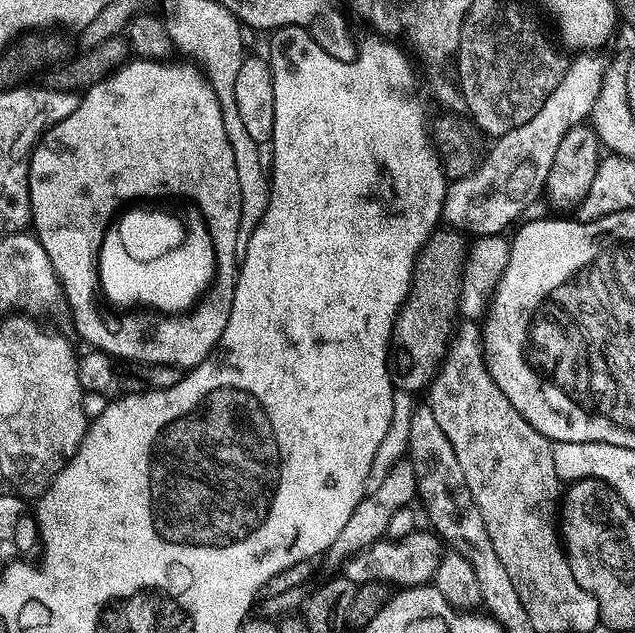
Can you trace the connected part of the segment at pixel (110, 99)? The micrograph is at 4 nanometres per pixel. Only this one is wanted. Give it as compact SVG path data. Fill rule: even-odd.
M134 57L134 58L131 58L131 59L130 59L130 60L129 60L129 61L127 61L127 62L125 62L125 63L123 63L123 64L122 64L122 66L121 66L121 67L119 67L119 68L118 68L118 70L117 70L117 71L113 71L113 72L112 72L112 74L111 74L111 75L109 75L109 76L108 76L108 78L106 78L106 79L101 79L101 81L100 81L100 82L98 82L98 83L97 83L97 84L96 84L96 85L92 85L92 86L91 86L91 87L88 87L88 88L86 88L86 90L85 90L85 92L84 92L84 94L83 94L83 95L82 95L82 96L81 96L81 98L79 98L79 101L78 101L78 107L77 107L77 108L76 108L76 110L75 110L75 111L74 111L74 112L73 112L73 113L71 113L71 114L70 114L70 115L69 115L69 116L68 116L68 117L64 117L64 121L60 121L60 122L59 122L59 123L58 123L58 124L56 124L56 125L55 125L55 127L50 127L50 128L48 128L48 130L46 130L46 134L45 134L45 135L43 135L43 136L42 136L42 139L41 139L41 141L40 141L40 142L39 142L39 143L38 143L38 145L37 145L37 147L35 147L35 149L34 149L34 152L32 152L32 153L31 153L31 155L30 155L30 218L31 218L31 220L32 220L32 231L33 231L33 234L34 234L34 235L35 235L35 236L36 236L36 238L37 238L37 239L38 239L38 240L39 240L39 241L40 241L40 245L41 245L41 246L42 246L42 248L43 248L43 249L44 249L44 253L48 253L48 261L50 261L50 262L51 262L51 263L52 263L52 269L53 269L53 270L54 270L54 272L55 272L55 273L56 273L56 277L57 277L57 278L58 278L58 279L59 279L59 282L60 282L60 283L61 283L61 284L62 284L62 293L63 293L63 296L64 296L64 303L65 303L65 306L66 306L66 307L67 307L67 308L68 308L68 307L69 307L69 306L70 306L70 311L71 311L71 313L72 313L72 314L74 314L74 331L75 331L75 333L76 333L76 334L78 334L78 335L79 335L79 337L80 337L80 338L82 338L82 339L83 339L83 341L84 341L84 342L86 342L86 343L90 343L90 344L86 344L86 345L89 345L89 346L90 346L90 347L91 347L91 348L94 348L94 349L97 349L97 350L100 350L100 351L104 351L104 352L106 352L106 354L107 354L107 355L113 355L113 356L114 356L114 358L115 358L115 359L117 359L117 360L119 360L119 361L130 361L130 360L126 360L126 359L135 359L135 361L136 361L136 362L138 362L138 363L142 363L142 364L138 364L138 365L153 365L153 366L155 366L155 367L177 367L177 368L179 368L179 369L189 369L189 368L191 368L191 367L195 367L195 366L196 366L196 365L200 365L200 364L201 364L201 363L202 363L202 362L203 362L203 361L205 361L205 359L206 359L206 358L208 358L208 357L209 357L209 355L211 355L211 354L212 354L212 353L213 353L213 352L214 352L214 347L215 347L215 346L216 346L216 345L217 345L217 343L218 343L218 342L219 342L219 341L220 341L220 337L221 337L221 336L222 336L222 334L223 334L223 333L224 333L224 325L228 325L228 317L229 317L229 316L230 316L230 314L231 314L231 313L232 313L232 297L233 297L233 296L234 296L234 290L235 290L235 289L236 289L236 279L237 279L237 277L238 277L238 269L239 269L239 266L240 266L240 264L238 264L238 262L237 262L237 261L236 261L236 256L235 256L235 244L236 244L236 241L237 241L237 240L238 240L238 239L241 239L241 238L243 238L243 234L242 234L242 206L241 206L241 205L240 205L240 177L236 177L236 157L232 157L232 145L228 145L228 133L224 133L224 117L223 117L223 116L222 116L222 114L221 114L221 113L220 113L220 101L216 101L216 93L215 93L215 92L214 92L214 90L213 90L213 89L212 89L212 85L211 85L211 84L210 84L210 83L209 83L209 82L208 82L208 81L207 81L207 80L206 80L206 76L205 76L205 75L203 75L203 74L202 74L202 72L201 72L201 70L199 70L199 68L198 68L198 67L197 67L197 66L195 66L195 64L194 64L194 63L193 63L193 62L190 62L190 61L187 61L187 63L166 63L166 62L170 62L170 61L163 61L163 60L162 60L162 59L140 59L140 58L137 58L137 57ZM154 187L163 187L163 189L164 189L164 190L166 190L166 191L171 191L171 193L172 193L172 194L174 194L174 195L187 195L187 197L188 197L188 198L190 198L190 199L191 199L191 201L192 201L192 202L194 202L194 204L193 204L193 206L194 206L194 207L195 207L195 208L196 208L196 209L197 209L197 211L199 211L199 213L200 213L200 214L201 214L201 215L202 215L202 220L203 220L203 221L205 221L205 222L206 222L206 227L207 227L207 229L208 229L208 230L210 230L210 240L211 240L211 241L212 241L212 245L213 245L213 246L214 246L214 278L213 278L213 280L212 280L212 282L211 282L211 284L210 284L210 286L209 286L209 288L208 288L208 290L207 290L207 292L206 292L206 294L205 294L205 295L203 295L203 296L202 296L202 298L201 298L201 299L199 299L199 300L198 300L198 302L197 302L197 304L196 304L196 306L195 306L195 307L194 307L194 308L193 308L193 310L191 310L191 311L190 311L190 312L189 312L189 313L174 313L174 314L171 314L171 315L170 315L170 316L169 316L169 317L167 317L167 316L166 316L166 315L165 315L165 314L162 314L162 313L158 313L158 314L155 314L155 315L154 315L154 316L153 316L153 317L150 317L150 318L154 318L154 319L150 319L150 320L148 320L148 321L147 321L147 323L146 323L146 327L118 327L118 328L116 328L116 329L115 329L115 331L113 331L113 329L112 329L112 328L110 328L110 327L106 327L106 326L107 326L107 324L106 324L106 323L105 323L105 322L101 322L101 323L95 323L95 314L94 314L94 312L93 312L93 310L91 310L91 308L89 308L89 306L90 306L90 303L91 303L91 301L93 301L93 300L94 300L94 299L96 299L96 292L97 292L97 291L98 291L98 290L99 290L99 287L100 287L100 284L99 284L99 281L98 281L98 252L99 252L99 251L101 251L101 249L102 249L102 238L104 238L104 237L105 237L105 235L106 235L106 231L107 231L107 230L108 230L108 228L109 228L109 227L110 227L110 225L111 225L111 222L112 222L112 220L113 220L113 219L114 219L114 218L115 218L115 216L117 216L117 215L118 215L118 214L119 214L119 211L120 211L120 208L121 208L121 207L122 207L122 206L123 206L123 205L126 205L126 204L129 204L129 203L130 203L130 202L131 202L131 201L146 201L146 200L149 200L149 199L146 199L146 198L148 198L148 197L149 197L149 195L150 195L150 194L152 194L152 193L153 193L153 191L154 191Z

